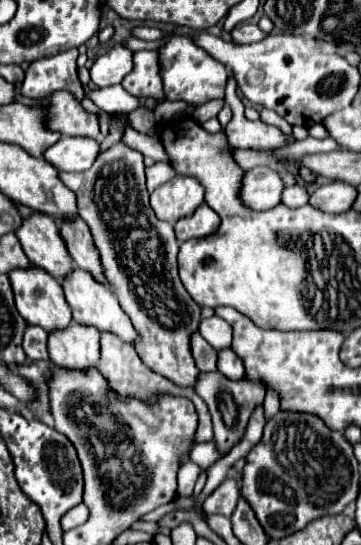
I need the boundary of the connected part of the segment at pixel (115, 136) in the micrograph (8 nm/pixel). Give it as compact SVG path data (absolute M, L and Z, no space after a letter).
M115 113L115 115L111 115L111 121L109 121L109 135L99 141L101 151L105 151L105 149L109 149L111 145L115 145L115 143L121 141L127 123L129 123L129 121L127 121L127 113Z

